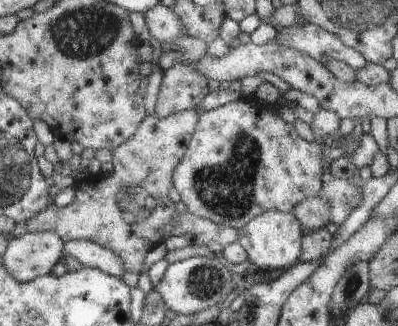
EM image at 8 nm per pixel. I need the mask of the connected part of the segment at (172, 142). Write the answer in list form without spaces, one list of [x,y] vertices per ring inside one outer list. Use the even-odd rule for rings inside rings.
[[[191,109],[170,114],[164,119],[154,114],[145,117],[135,136],[114,150],[112,176],[89,176],[87,180],[77,180],[74,200],[67,207],[51,204],[45,212],[25,223],[28,232],[51,231],[60,235],[65,244],[69,241],[96,242],[119,256],[127,272],[137,274],[146,270],[143,264],[147,252],[169,236],[181,236],[187,245],[193,246],[217,242],[224,247],[237,243],[238,229],[215,224],[189,211],[180,214],[167,195],[174,186],[174,168],[194,131],[196,115]]]

